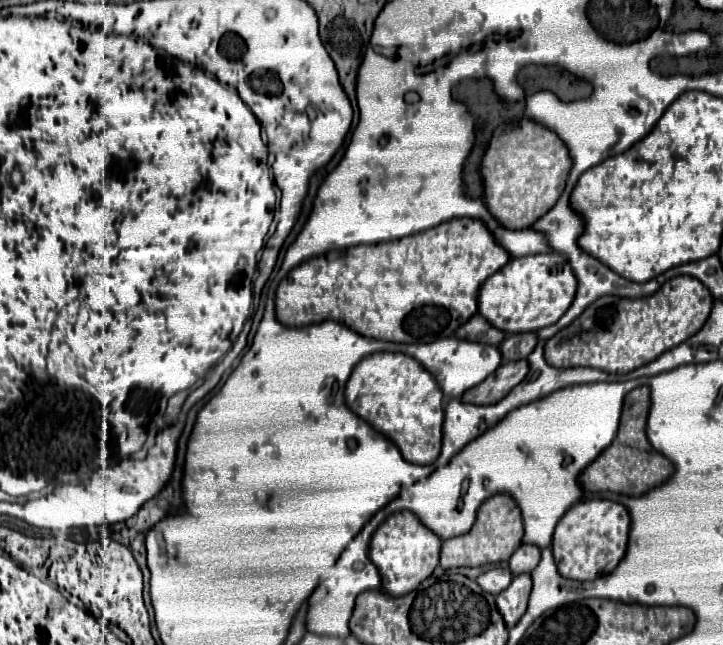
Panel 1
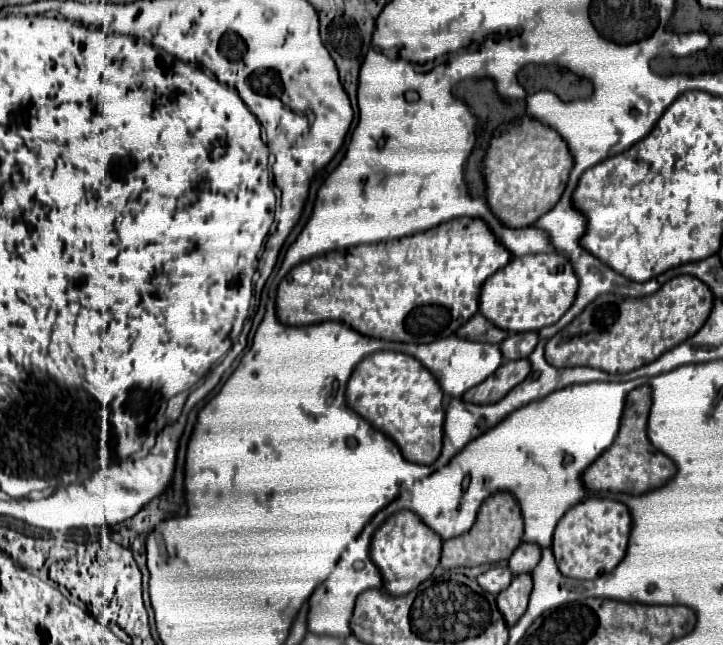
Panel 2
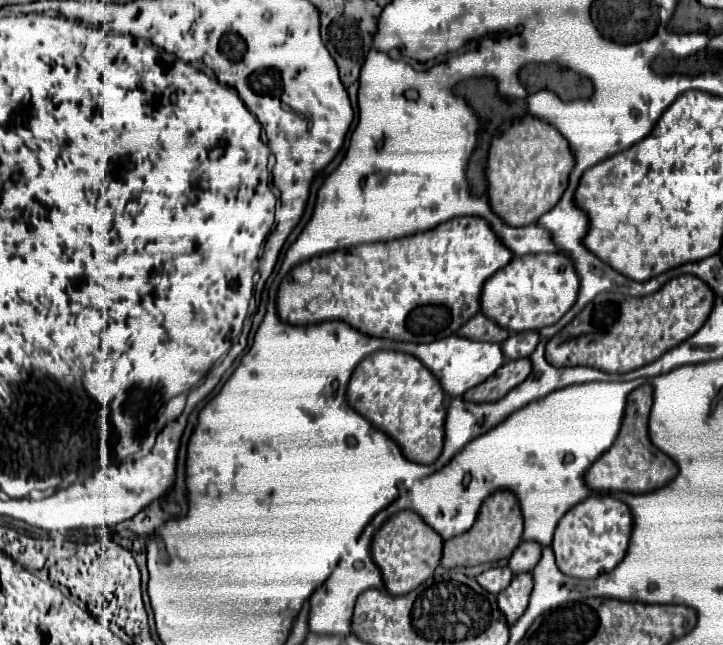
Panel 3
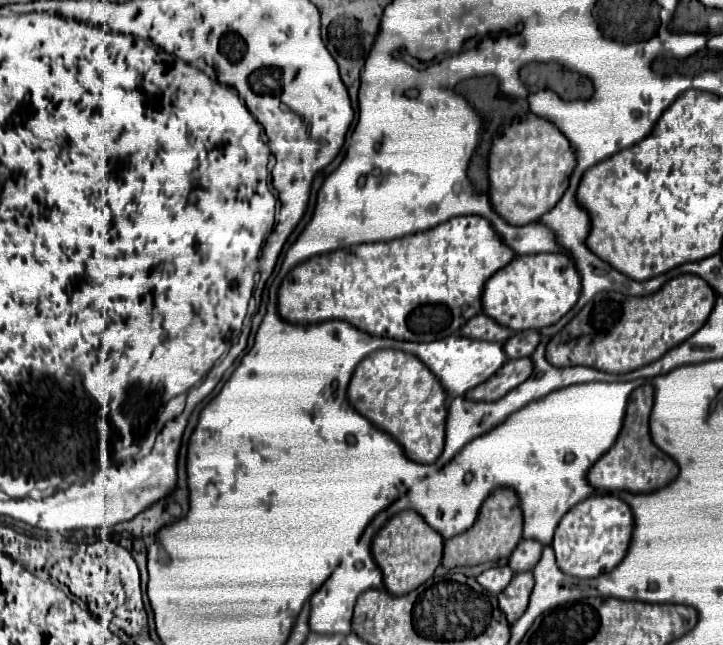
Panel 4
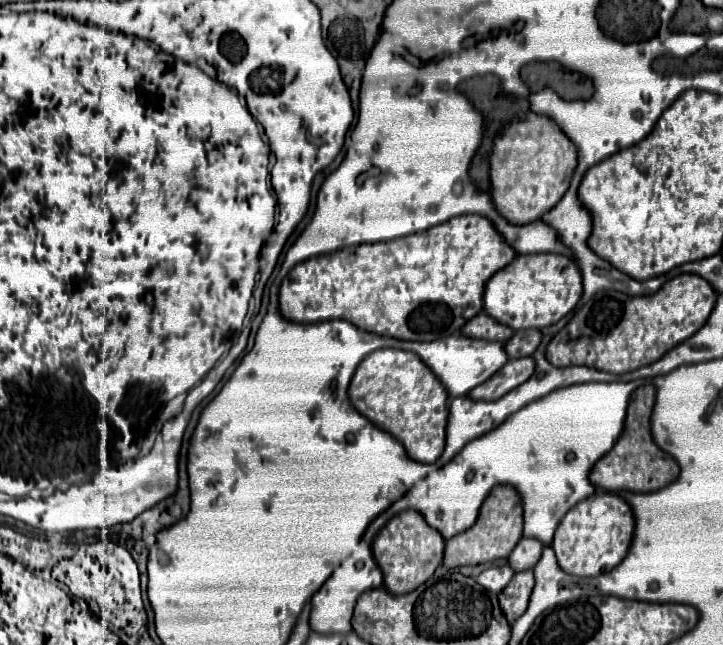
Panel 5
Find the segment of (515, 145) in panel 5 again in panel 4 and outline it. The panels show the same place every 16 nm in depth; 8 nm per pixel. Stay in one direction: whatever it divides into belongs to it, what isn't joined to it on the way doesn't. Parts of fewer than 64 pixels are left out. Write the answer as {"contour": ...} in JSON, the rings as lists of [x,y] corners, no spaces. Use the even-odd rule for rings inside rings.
{"contour":[[[534,114],[516,118],[492,140],[488,156],[490,204],[512,226],[526,226],[536,222],[562,198],[574,166],[574,148],[554,124]]]}

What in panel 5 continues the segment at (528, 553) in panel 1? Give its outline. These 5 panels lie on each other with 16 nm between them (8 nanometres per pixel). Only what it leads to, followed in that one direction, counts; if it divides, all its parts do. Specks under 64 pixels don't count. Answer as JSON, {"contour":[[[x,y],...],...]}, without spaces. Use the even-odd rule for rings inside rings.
{"contour":[[[522,538],[518,542],[518,546],[512,550],[508,562],[510,562],[510,568],[514,572],[522,572],[522,570],[530,570],[536,566],[536,562],[540,560],[540,554],[542,554],[542,544],[538,540],[532,540],[532,538]]]}

